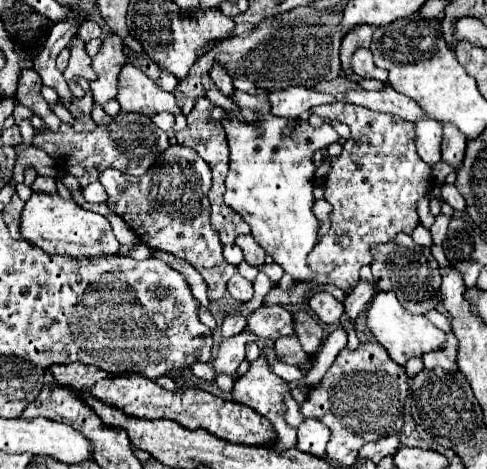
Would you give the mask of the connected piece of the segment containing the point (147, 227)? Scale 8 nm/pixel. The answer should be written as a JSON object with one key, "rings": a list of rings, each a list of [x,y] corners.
{"rings":[[[173,145],[141,177],[133,177],[133,175],[125,175],[121,171],[115,171],[115,169],[107,169],[105,173],[101,173],[99,181],[105,187],[105,191],[109,193],[109,201],[107,201],[109,209],[115,211],[129,225],[129,229],[139,237],[141,243],[145,243],[151,249],[161,249],[161,251],[173,253],[173,255],[189,261],[201,273],[205,283],[209,285],[209,299],[217,301],[225,295],[225,285],[235,275],[237,269],[235,269],[235,265],[227,263],[225,257],[221,255],[223,245],[217,237],[217,231],[209,223],[207,191],[211,187],[211,169],[193,149]]]}

